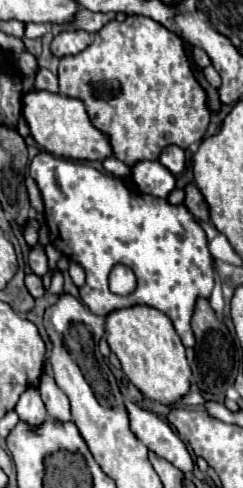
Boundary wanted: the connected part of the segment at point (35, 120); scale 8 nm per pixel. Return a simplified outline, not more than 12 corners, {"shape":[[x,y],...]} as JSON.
{"shape":[[61,93],[21,95],[31,137],[73,161],[111,157],[85,105]]}

